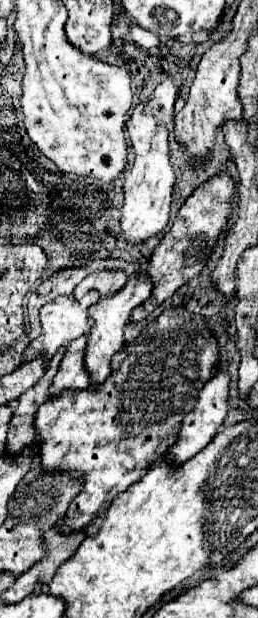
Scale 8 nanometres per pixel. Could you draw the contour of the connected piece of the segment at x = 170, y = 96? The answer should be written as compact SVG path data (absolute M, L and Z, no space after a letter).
M172 78L162 80L162 84L154 90L150 100L146 100L144 106L136 106L132 110L130 120L126 122L136 158L134 158L130 176L124 180L124 206L122 206L122 218L120 218L120 236L128 244L134 244L134 246L160 234L168 224L174 170L170 164L166 124L174 118L176 92L178 88L172 82Z

